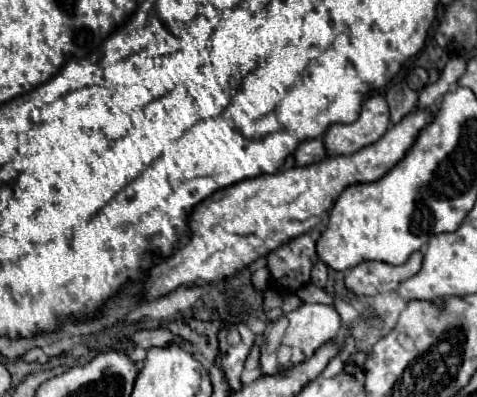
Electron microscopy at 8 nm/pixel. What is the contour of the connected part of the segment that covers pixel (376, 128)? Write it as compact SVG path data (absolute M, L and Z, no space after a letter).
M375 95L375 97L369 97L363 103L363 111L361 111L361 115L359 115L359 119L355 123L331 125L329 131L323 137L323 143L325 143L327 151L329 151L329 155L349 155L349 153L359 151L361 147L367 147L367 145L375 143L387 129L389 129L389 107L387 107L387 101L385 101L385 97Z

